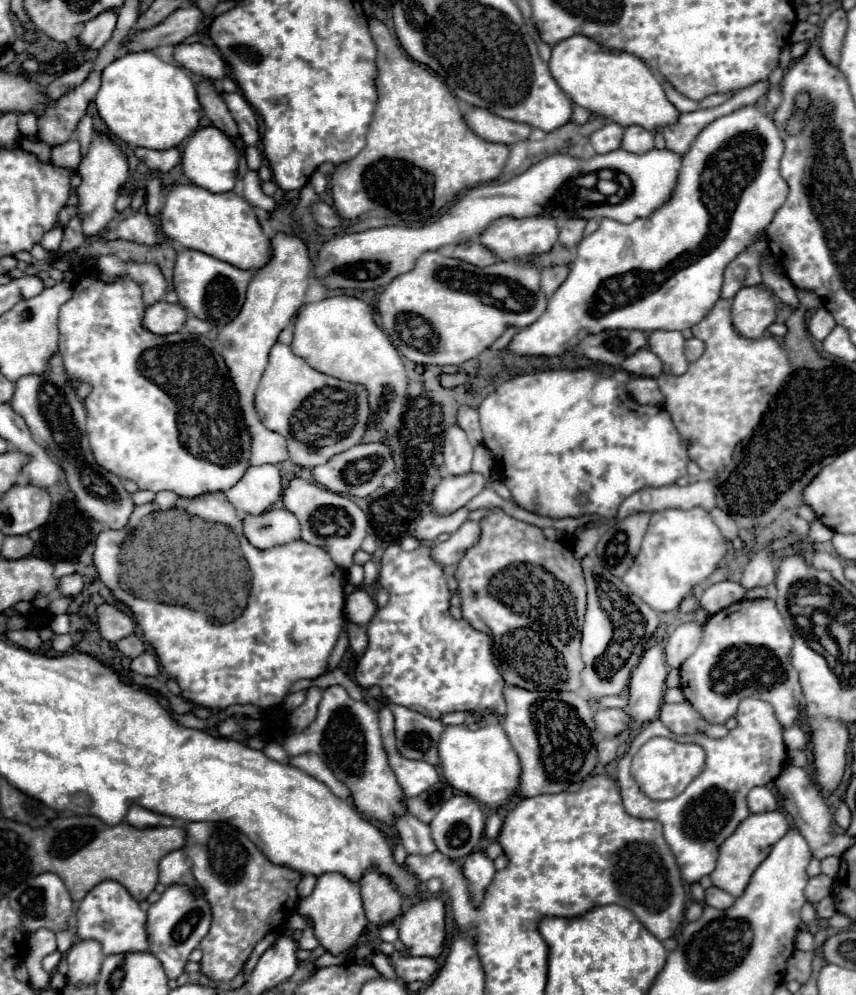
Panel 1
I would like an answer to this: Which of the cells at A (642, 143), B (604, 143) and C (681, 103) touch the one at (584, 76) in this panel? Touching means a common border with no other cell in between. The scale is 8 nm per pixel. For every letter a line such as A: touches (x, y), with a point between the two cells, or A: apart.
A: touches (641, 127)
B: touches (617, 123)
C: touches (667, 97)

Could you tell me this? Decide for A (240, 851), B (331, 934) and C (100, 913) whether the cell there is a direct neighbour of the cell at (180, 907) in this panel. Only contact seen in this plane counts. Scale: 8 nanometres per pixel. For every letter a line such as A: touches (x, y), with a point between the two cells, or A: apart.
A: touches (204, 898)
B: apart
C: touches (147, 930)

